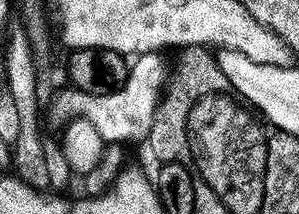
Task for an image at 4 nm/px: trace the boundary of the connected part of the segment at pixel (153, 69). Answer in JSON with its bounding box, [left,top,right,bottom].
[49,52,169,144]

